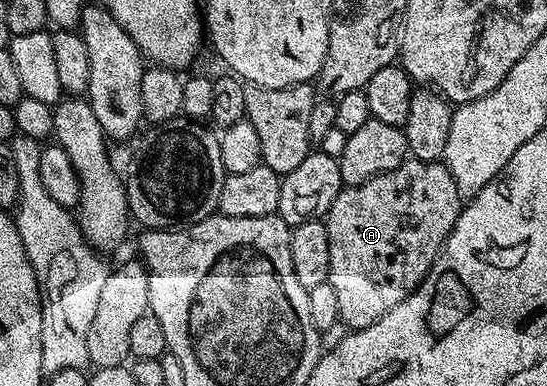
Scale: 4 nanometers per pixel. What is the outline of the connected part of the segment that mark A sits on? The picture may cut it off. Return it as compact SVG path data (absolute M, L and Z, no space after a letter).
M410 157L403 164L399 164L399 168L395 168L391 172L383 172L379 176L367 180L367 184L362 186L346 186L339 192L339 196L335 196L335 204L331 204L329 213L323 219L327 228L327 240L331 244L331 268L329 269L328 282L331 284L331 288L335 288L335 297L339 299L341 322L344 325L349 325L348 329L350 331L362 330L371 324L375 324L383 315L391 312L391 308L395 308L395 304L407 300L407 296L411 296L411 292L417 290L422 280L429 275L429 270L433 266L437 255L444 248L445 242L449 238L449 233L455 228L457 217L461 215L462 209L463 195L459 192L459 188L455 184L455 180L445 166L444 161L421 162L414 157Z

